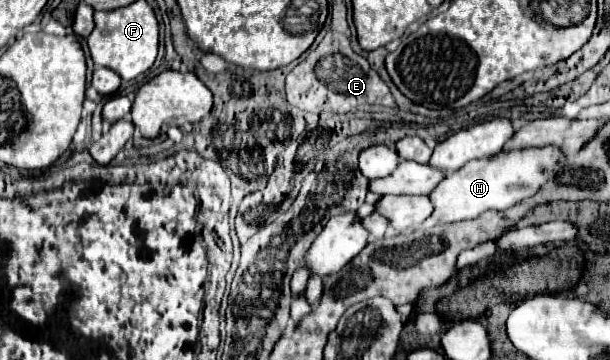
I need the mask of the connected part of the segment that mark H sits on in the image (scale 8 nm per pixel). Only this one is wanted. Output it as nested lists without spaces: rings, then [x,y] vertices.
[[[558,146],[502,150],[490,158],[472,160],[460,170],[446,176],[432,192],[432,222],[460,222],[476,218],[486,210],[506,210],[524,198],[534,196],[556,172],[562,152]]]

